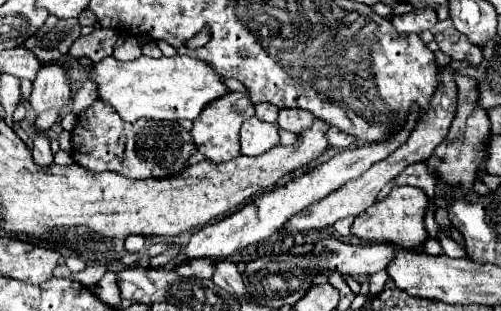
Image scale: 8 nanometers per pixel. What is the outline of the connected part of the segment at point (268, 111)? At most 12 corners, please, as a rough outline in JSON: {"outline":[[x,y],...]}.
{"outline":[[270,103],[256,105],[256,117],[266,123],[278,119],[278,107]]}

